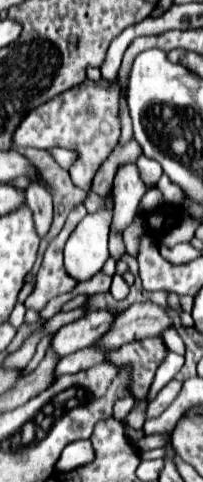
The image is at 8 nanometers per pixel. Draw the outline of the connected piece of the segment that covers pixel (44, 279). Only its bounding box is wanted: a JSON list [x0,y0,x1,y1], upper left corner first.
[25,206,85,312]

